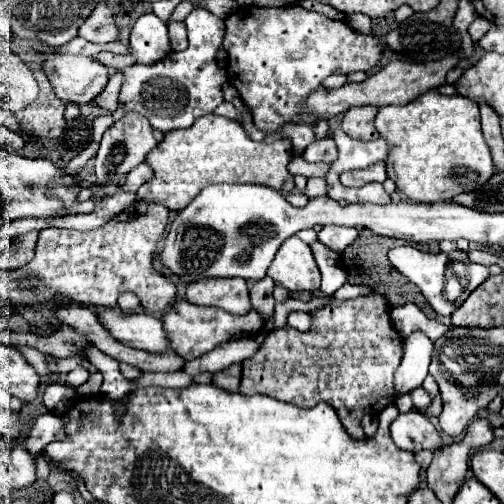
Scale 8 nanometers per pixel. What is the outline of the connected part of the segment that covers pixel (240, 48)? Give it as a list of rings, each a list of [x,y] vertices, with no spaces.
[[[298,4],[286,8],[248,6],[236,10],[226,18],[224,48],[228,52],[228,82],[238,90],[240,98],[250,108],[254,124],[266,132],[276,132],[280,124],[286,122],[302,122],[302,118],[298,118],[300,104],[314,88],[322,84],[326,76],[352,74],[358,70],[368,72],[380,60],[382,54],[382,46],[376,38],[352,30],[342,20],[330,20],[324,14],[304,10]]]

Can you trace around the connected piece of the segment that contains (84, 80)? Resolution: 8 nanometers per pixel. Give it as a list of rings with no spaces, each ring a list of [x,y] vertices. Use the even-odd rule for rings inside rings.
[[[48,54],[44,60],[46,70],[54,70],[62,82],[64,90],[54,90],[56,96],[64,102],[88,104],[92,102],[108,82],[108,68],[88,56],[66,56],[66,54]]]

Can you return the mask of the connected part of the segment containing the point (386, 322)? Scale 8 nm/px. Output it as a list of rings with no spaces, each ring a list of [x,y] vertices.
[[[378,294],[360,296],[356,300],[332,300],[328,306],[320,308],[312,314],[314,324],[308,332],[298,332],[290,326],[274,330],[266,336],[260,350],[242,362],[244,374],[240,392],[250,394],[266,394],[270,398],[300,406],[300,408],[312,408],[320,402],[330,404],[344,430],[354,440],[366,440],[366,434],[362,430],[362,418],[366,414],[376,416],[380,414],[388,404],[394,402],[394,372],[400,366],[402,360],[402,336],[396,332],[392,320],[390,320],[390,308],[384,298]]]

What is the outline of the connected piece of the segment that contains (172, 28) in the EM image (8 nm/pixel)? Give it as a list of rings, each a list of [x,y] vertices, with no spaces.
[[[168,22],[168,34],[170,34],[170,46],[172,50],[184,50],[188,40],[186,40],[186,26],[184,22]]]

